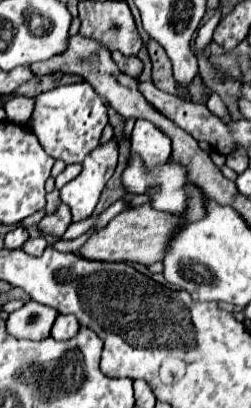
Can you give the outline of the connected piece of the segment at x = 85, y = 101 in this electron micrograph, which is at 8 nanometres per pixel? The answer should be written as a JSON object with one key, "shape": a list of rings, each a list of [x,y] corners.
{"shape":[[[72,83],[40,93],[34,99],[30,131],[38,137],[42,149],[50,157],[62,159],[66,165],[70,165],[70,163],[82,163],[84,157],[98,147],[106,123],[108,123],[106,105],[96,95],[96,91],[88,83]]]}

